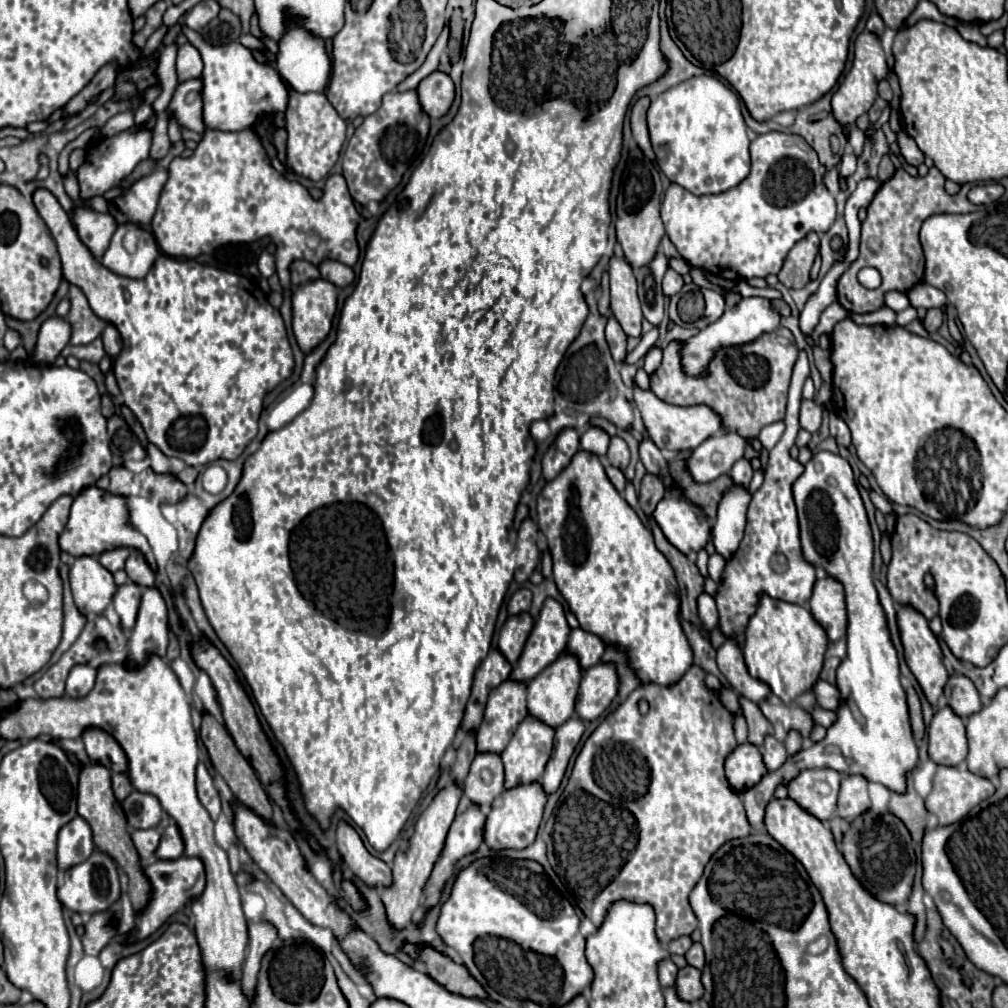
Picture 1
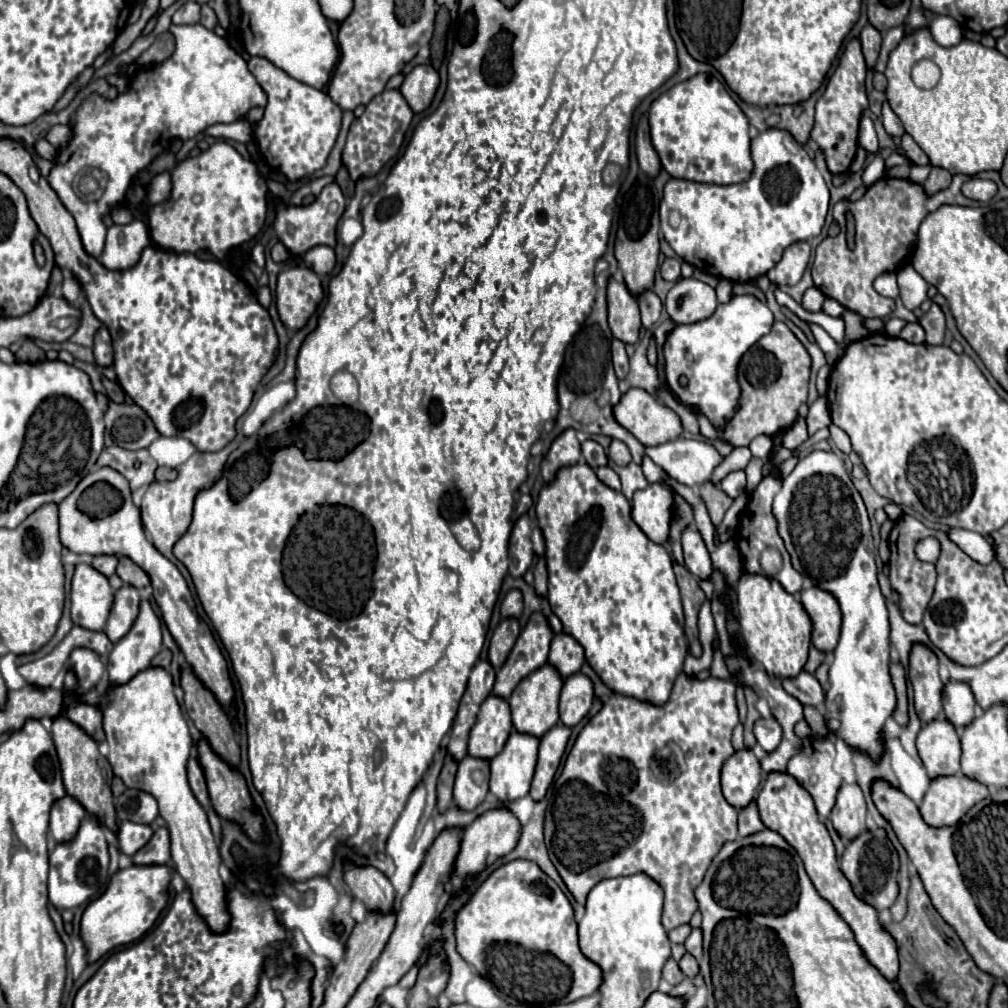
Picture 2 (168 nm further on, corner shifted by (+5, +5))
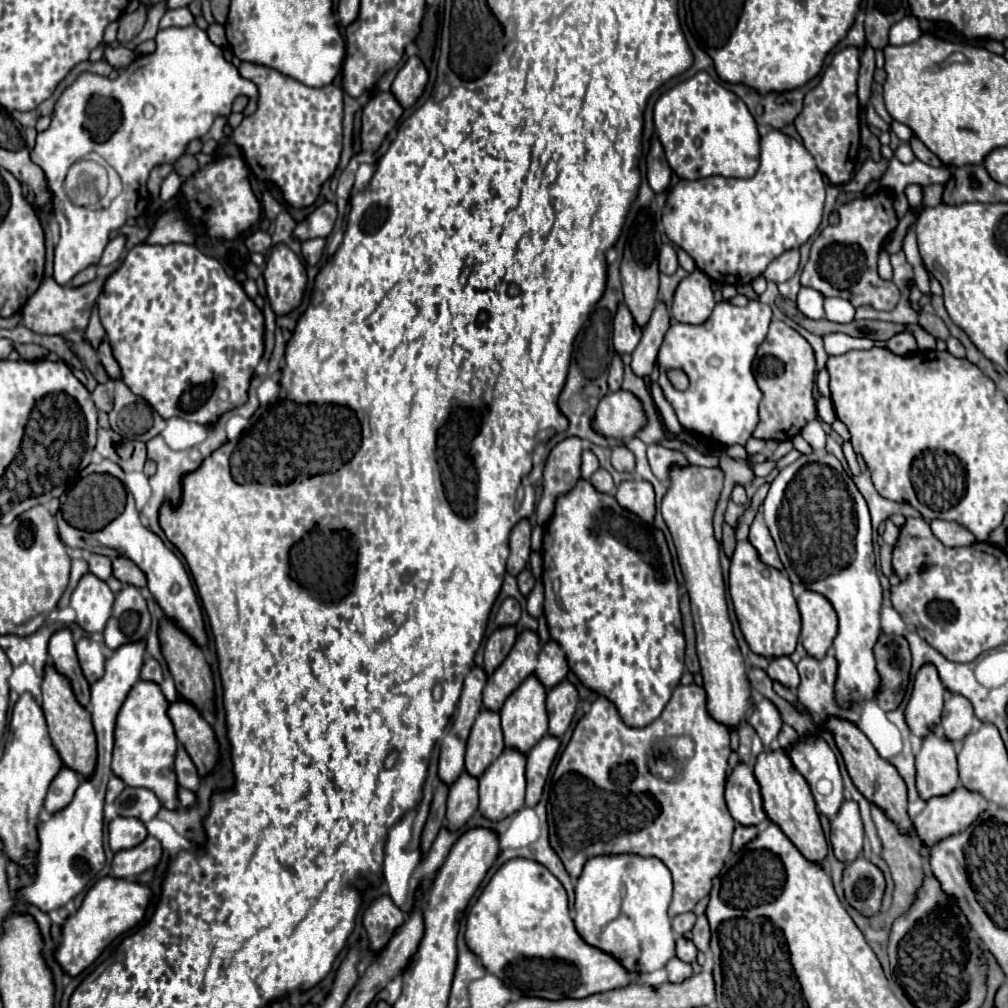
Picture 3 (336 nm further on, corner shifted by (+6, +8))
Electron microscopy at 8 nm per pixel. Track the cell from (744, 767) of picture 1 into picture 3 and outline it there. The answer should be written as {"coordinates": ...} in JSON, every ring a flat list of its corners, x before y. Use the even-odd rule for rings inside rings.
{"coordinates":[[738,763,726,779,726,805,740,825,758,825,766,819,760,785,746,763]]}

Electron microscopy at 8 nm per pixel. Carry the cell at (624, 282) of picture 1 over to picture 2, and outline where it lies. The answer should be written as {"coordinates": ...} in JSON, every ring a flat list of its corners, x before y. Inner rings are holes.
{"coordinates":[[609,280,607,302,609,302,609,328,613,336,623,344,637,344,641,332,637,300,629,294,625,284]]}

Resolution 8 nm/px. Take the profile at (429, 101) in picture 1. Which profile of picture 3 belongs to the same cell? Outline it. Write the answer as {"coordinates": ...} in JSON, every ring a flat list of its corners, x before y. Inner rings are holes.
{"coordinates":[[410,57,406,65,398,71,392,83,392,93,402,107,412,107,422,95,426,83,428,83,428,71,424,63,418,57]]}

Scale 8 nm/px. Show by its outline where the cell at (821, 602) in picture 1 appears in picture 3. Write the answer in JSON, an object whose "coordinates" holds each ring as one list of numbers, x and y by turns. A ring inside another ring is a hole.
{"coordinates":[[804,591,798,597,798,607,802,615,800,641,808,655,822,659,838,633,836,611,832,609,832,603,816,591]]}

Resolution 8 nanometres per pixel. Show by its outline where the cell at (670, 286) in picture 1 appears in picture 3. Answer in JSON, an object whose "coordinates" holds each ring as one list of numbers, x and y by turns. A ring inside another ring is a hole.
{"coordinates":[[662,245,660,249,660,271,666,275,676,273,678,269,678,259,676,259,676,251,672,245]]}

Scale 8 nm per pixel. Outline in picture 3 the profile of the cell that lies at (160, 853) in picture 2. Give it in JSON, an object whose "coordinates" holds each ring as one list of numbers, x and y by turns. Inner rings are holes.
{"coordinates":[[148,835,140,845,114,855,112,875,114,877,128,877,128,879,138,877,146,869,156,867,160,863,160,857,162,857,160,841,152,835],[116,869,122,873,116,873]]}

